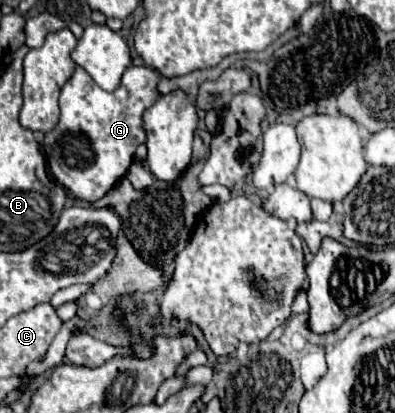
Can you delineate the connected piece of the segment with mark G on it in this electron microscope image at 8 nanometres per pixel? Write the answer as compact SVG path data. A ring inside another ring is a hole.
M131 65L123 73L119 87L109 93L85 69L77 67L61 89L59 123L43 137L43 155L53 179L81 201L99 201L127 173L135 149L145 143L143 111L157 101L159 79L151 67Z

